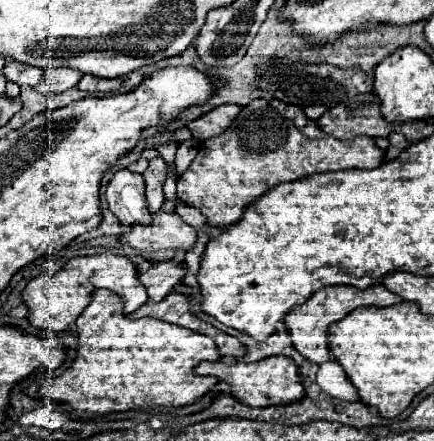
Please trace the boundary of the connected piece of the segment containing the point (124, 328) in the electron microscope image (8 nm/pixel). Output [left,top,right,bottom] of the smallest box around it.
[38,289,220,415]

